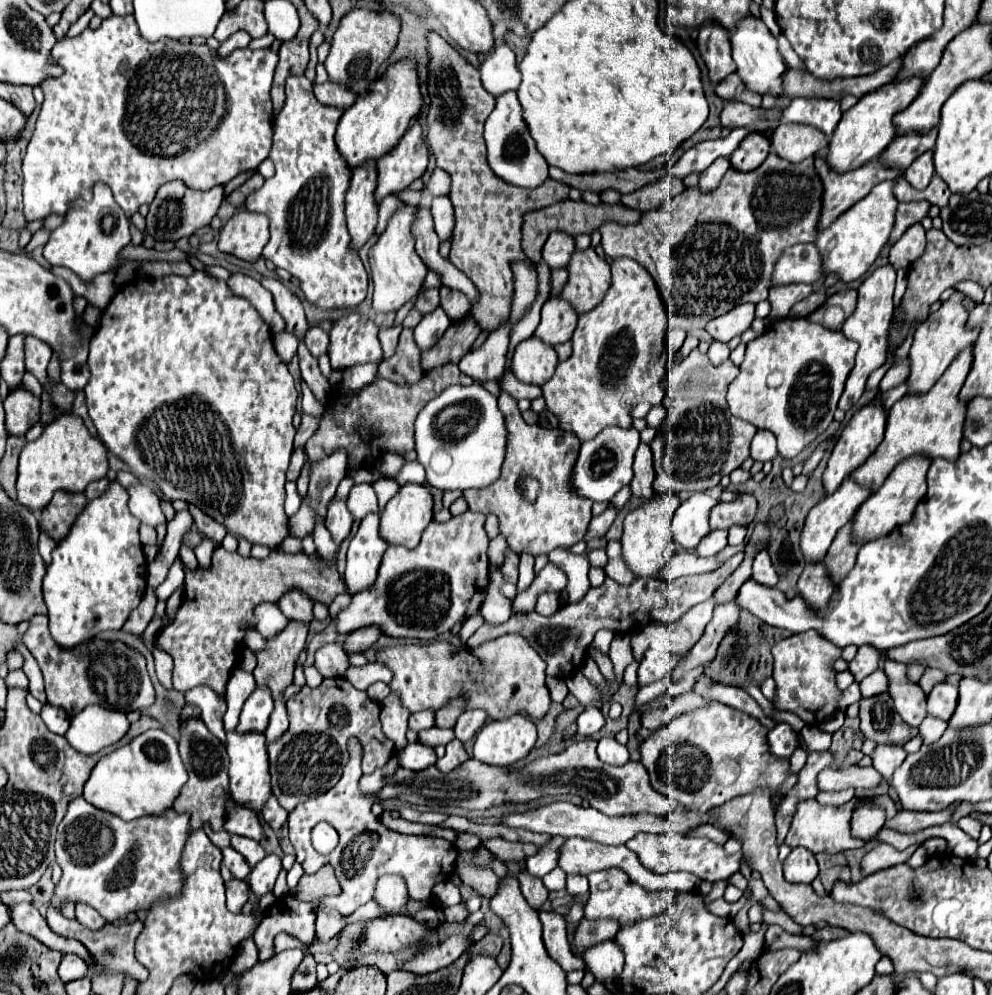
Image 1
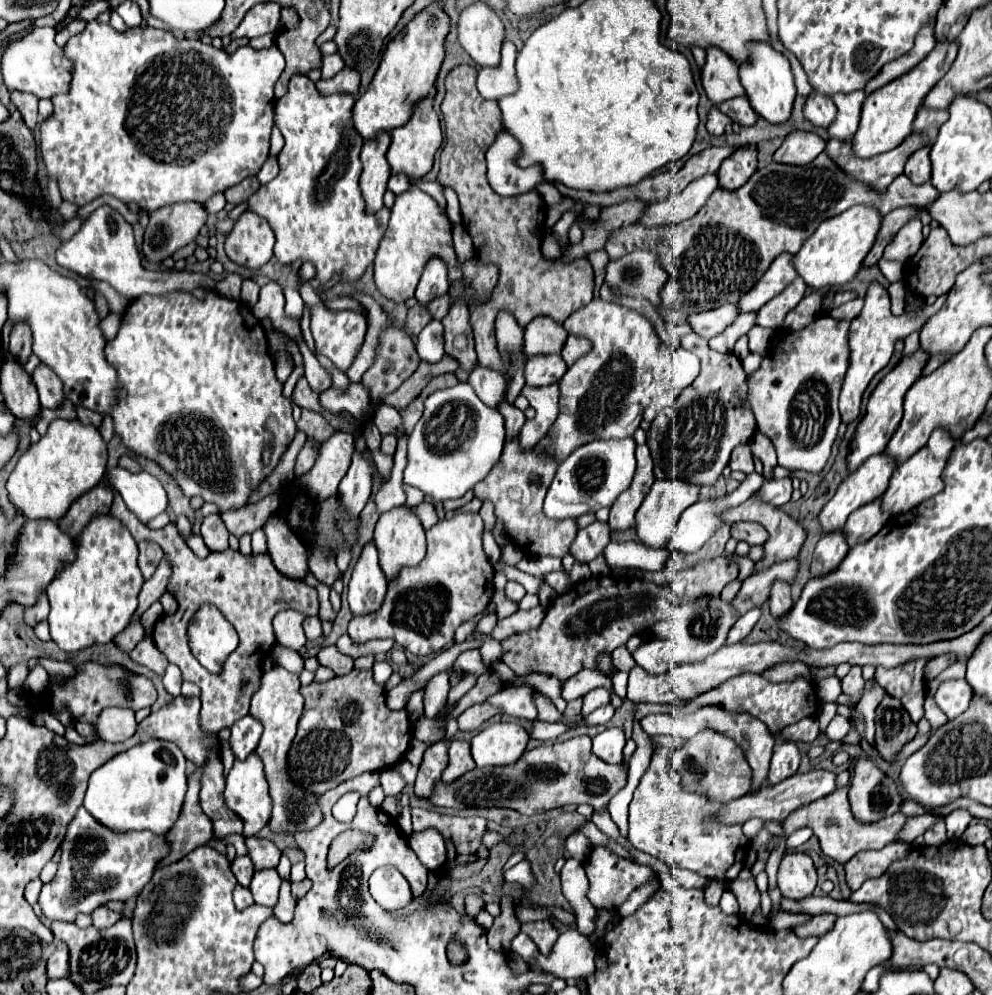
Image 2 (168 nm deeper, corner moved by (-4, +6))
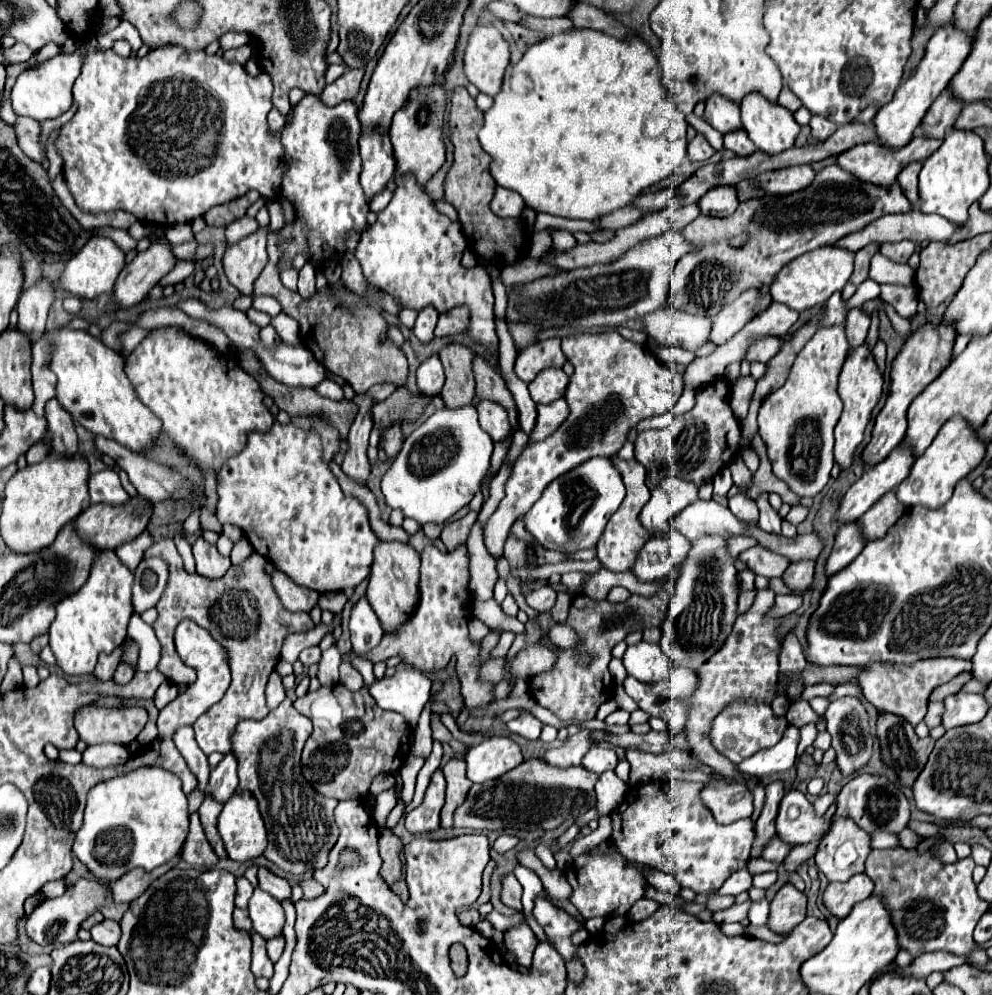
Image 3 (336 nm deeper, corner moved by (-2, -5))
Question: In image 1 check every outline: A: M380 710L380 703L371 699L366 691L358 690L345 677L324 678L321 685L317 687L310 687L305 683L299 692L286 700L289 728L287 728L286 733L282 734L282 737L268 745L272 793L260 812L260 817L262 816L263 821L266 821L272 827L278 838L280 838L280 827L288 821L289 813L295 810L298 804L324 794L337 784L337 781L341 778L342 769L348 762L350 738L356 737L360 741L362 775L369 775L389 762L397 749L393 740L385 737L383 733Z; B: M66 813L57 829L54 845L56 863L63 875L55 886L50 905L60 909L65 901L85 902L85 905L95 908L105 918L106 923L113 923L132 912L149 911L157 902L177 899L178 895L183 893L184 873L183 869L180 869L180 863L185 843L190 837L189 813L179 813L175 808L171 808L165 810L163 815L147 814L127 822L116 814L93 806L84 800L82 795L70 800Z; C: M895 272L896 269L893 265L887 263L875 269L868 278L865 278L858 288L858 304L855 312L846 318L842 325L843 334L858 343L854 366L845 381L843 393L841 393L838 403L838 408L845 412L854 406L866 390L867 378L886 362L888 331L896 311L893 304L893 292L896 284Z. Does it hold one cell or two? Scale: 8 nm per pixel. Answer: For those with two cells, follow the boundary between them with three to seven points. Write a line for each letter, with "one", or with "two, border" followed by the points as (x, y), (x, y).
A: two, border (272, 792), (277, 802), (288, 813)
B: one
C: one

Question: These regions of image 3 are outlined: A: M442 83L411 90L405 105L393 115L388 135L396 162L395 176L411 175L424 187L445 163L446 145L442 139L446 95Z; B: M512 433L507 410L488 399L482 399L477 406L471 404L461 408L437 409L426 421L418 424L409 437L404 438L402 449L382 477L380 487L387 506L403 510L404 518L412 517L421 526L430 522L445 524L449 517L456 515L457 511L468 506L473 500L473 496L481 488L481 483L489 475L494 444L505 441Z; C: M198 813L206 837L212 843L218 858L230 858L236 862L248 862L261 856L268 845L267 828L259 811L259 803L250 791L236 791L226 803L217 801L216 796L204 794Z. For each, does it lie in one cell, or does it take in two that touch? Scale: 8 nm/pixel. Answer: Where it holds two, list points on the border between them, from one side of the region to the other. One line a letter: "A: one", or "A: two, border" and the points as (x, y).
A: one
B: two, border (476, 406), (478, 422), (494, 443)
C: two, border (224, 804), (218, 814), (216, 828), (228, 857)

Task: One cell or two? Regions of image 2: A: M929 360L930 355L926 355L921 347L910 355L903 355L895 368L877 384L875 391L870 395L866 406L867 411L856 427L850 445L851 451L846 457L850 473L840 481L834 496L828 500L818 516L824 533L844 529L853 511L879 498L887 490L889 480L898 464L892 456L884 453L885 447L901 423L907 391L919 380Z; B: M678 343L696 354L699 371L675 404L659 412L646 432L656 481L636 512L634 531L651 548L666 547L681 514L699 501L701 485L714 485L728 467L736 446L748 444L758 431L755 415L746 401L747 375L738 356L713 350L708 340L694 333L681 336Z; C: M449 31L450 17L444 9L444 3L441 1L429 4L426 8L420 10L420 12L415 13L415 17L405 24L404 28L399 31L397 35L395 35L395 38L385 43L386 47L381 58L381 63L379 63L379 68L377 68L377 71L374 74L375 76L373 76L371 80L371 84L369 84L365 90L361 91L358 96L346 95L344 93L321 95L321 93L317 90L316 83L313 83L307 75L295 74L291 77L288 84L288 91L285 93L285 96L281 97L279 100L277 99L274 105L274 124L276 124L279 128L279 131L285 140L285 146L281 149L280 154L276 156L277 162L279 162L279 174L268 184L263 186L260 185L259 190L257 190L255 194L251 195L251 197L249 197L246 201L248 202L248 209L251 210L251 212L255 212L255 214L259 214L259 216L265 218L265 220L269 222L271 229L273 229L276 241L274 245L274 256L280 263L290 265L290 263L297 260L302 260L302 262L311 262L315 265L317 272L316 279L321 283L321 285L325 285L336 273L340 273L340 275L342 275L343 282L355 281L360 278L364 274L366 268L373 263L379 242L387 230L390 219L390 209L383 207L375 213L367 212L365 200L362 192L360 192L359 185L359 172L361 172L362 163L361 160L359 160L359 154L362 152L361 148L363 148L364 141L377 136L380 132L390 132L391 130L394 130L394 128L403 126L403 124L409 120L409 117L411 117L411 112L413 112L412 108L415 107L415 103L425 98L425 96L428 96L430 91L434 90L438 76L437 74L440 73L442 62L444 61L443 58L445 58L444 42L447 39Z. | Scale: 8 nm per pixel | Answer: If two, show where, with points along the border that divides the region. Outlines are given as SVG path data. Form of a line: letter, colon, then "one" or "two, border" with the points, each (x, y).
A: two, border (883, 453), (871, 455), (850, 472)
B: two, border (656, 479), (677, 478), (700, 485)
C: two, border (357, 96), (351, 108), (351, 116), (355, 129), (364, 140)

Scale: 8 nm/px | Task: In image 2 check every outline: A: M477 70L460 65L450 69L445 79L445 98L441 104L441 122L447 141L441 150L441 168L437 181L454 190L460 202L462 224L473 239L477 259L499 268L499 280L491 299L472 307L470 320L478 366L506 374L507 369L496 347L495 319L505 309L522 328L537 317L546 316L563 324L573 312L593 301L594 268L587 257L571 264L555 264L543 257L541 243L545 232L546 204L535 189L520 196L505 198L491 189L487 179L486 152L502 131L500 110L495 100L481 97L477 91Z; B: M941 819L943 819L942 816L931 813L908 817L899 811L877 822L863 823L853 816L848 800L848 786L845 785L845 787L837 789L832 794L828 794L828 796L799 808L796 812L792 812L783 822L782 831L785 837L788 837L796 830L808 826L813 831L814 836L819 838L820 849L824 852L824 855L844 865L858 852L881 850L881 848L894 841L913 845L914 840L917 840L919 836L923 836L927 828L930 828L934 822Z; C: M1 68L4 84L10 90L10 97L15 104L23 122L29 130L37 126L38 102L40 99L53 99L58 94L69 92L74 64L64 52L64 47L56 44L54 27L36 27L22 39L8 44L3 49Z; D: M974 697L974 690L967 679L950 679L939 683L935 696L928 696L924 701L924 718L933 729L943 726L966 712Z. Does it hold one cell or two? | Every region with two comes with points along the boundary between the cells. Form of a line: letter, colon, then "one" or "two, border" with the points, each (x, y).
A: one
B: two, border (908, 817), (894, 836), (894, 840)
C: two, border (10, 91), (26, 91), (34, 94), (39, 99)
D: two, border (934, 697), (935, 703), (948, 719)

